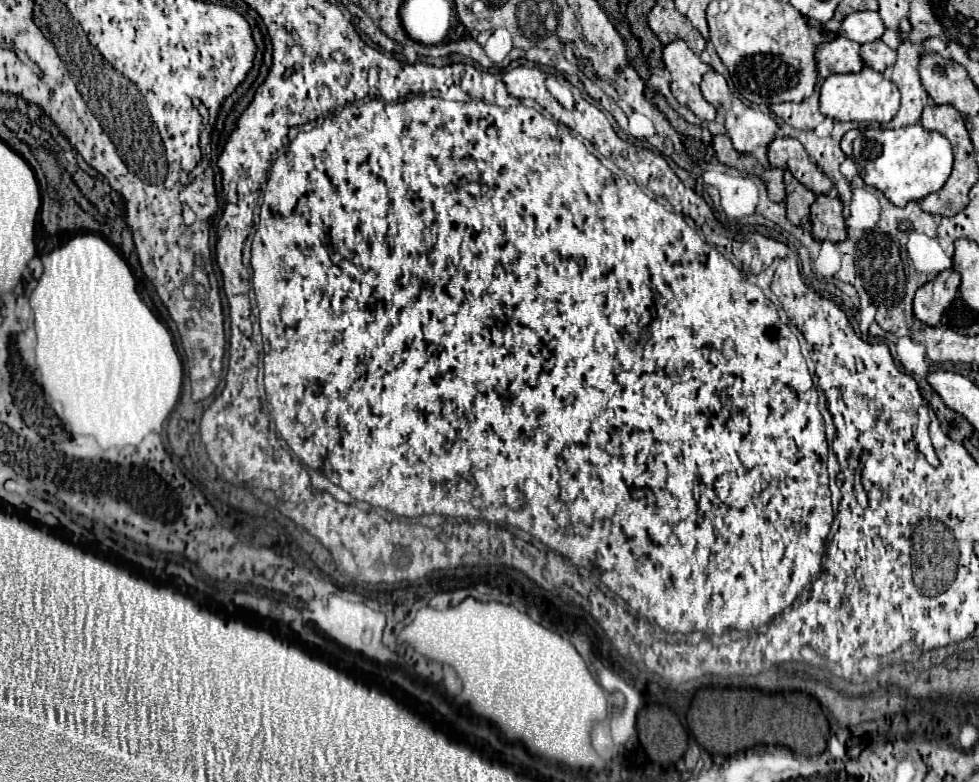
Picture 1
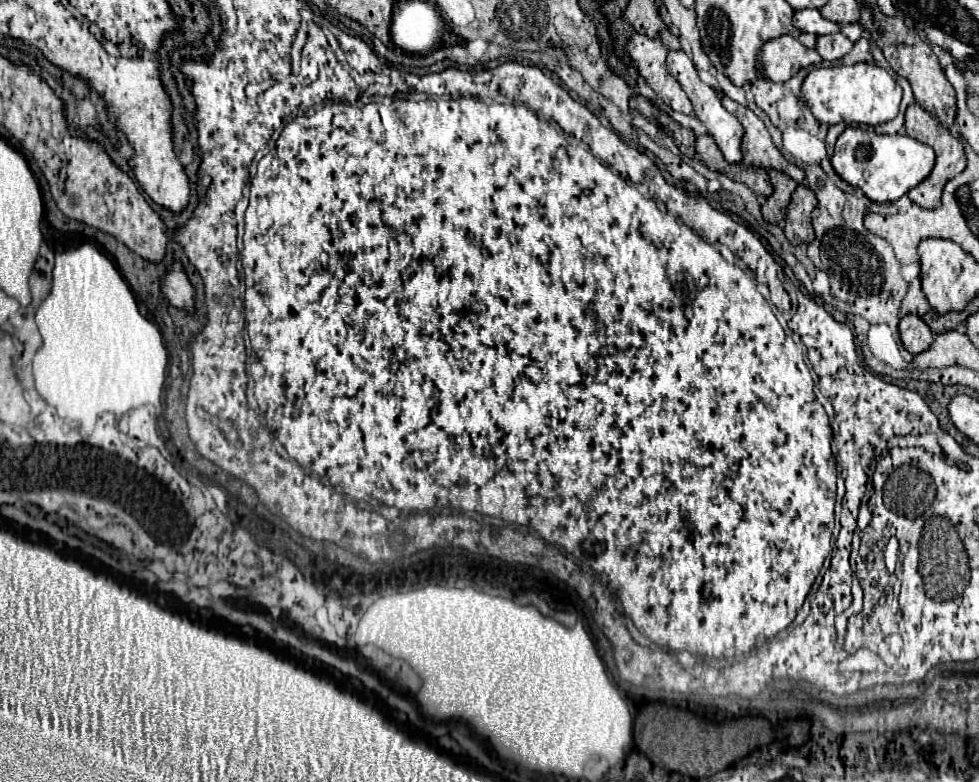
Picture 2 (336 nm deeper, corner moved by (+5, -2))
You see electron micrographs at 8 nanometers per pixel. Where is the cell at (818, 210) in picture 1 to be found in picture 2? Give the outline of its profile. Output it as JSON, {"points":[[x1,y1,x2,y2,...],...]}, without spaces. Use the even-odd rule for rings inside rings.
{"points":[[799,184,797,190,791,196,791,202,787,206,787,216,785,216,785,236,793,246,799,244,809,244,815,234,811,232,811,212,815,208,815,194]]}

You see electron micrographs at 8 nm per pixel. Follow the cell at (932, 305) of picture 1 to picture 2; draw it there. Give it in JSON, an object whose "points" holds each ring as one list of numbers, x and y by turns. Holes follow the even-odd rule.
{"points":[[911,314,901,318,899,334,905,350,911,354,925,352,933,342,933,332,927,328,927,324,919,316,911,316]]}

